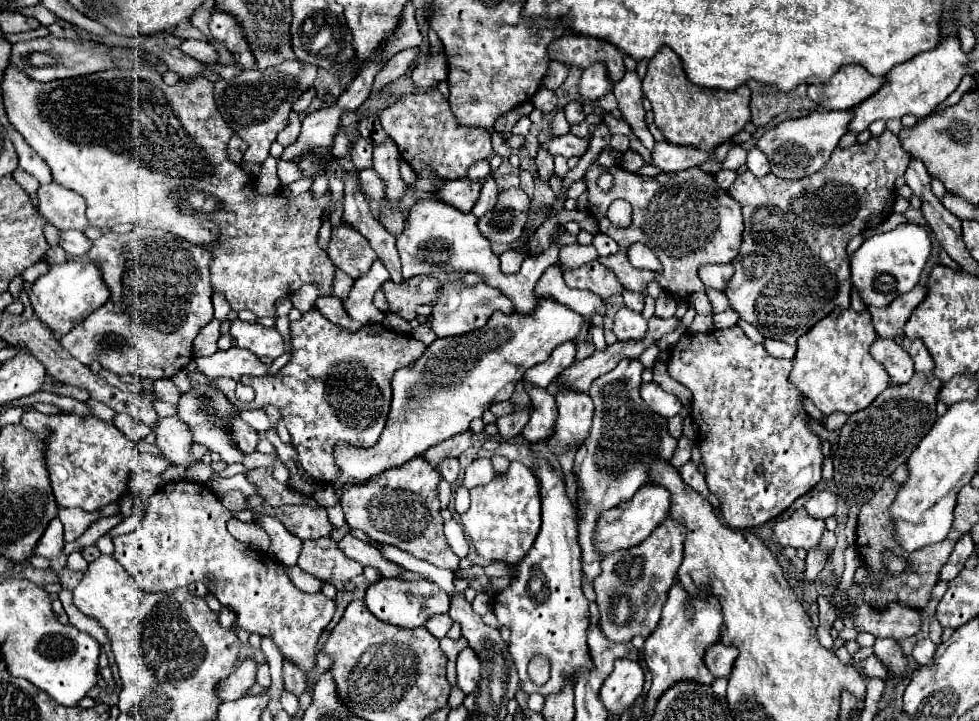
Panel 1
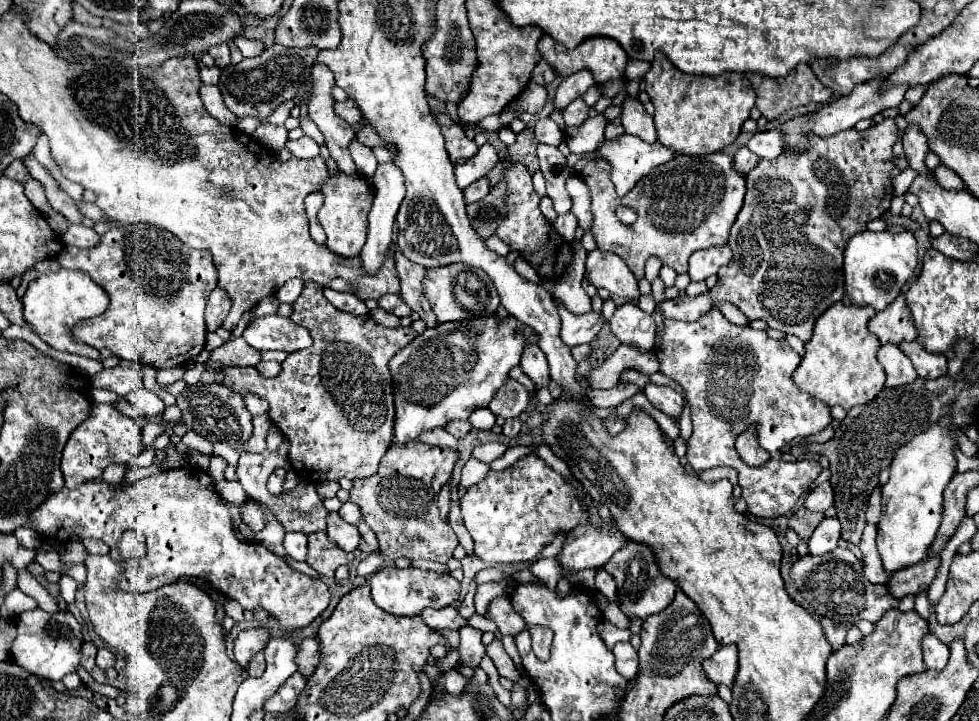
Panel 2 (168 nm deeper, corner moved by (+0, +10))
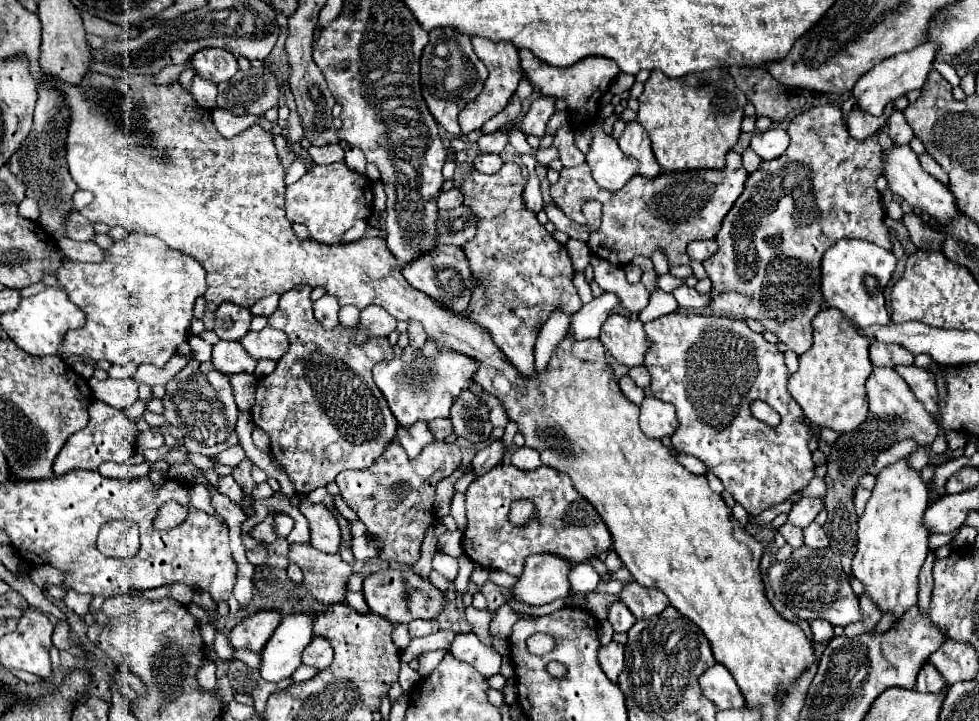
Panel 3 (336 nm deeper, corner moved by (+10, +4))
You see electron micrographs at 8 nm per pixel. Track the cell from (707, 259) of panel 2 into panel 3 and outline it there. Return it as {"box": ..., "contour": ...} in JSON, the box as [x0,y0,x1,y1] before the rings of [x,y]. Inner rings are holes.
{"box":[688,241,718,263],"contour":[[[692,241],[688,245],[688,255],[692,261],[704,263],[708,257],[712,257],[712,253],[716,253],[716,249],[718,249],[716,241]]]}

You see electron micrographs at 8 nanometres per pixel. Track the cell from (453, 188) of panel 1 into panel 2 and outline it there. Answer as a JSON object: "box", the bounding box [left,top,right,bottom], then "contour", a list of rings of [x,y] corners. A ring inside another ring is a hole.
{"box":[456,143,500,189],"contour":[[[490,143],[482,145],[472,159],[468,159],[466,163],[462,163],[462,165],[456,167],[456,183],[458,183],[458,187],[464,189],[464,187],[468,187],[470,183],[478,181],[478,179],[484,177],[498,161],[500,161],[500,157],[498,157],[496,149],[494,149]]]}

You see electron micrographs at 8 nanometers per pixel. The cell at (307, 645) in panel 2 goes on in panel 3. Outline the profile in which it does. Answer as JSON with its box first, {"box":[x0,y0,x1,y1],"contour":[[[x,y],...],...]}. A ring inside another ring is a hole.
{"box":[302,637,332,671],"contour":[[[312,637],[310,645],[302,653],[302,663],[318,671],[326,669],[332,663],[332,647],[324,637]]]}

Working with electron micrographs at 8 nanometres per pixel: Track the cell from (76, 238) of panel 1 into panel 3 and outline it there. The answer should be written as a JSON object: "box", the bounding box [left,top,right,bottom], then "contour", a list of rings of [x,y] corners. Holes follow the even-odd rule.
{"box":[58,237,104,263],"contour":[[[62,237],[62,239],[58,239],[58,247],[72,261],[96,263],[96,261],[102,261],[102,257],[104,257],[104,251],[94,241],[78,243],[78,241],[72,241],[68,237]]]}

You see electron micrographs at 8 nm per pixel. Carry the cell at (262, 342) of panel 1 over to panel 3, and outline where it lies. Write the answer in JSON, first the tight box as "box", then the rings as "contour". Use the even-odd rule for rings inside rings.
{"box":[240,327,290,361],"contour":[[[274,327],[250,331],[240,339],[240,343],[254,359],[274,359],[274,361],[278,361],[290,347],[288,335]]]}

